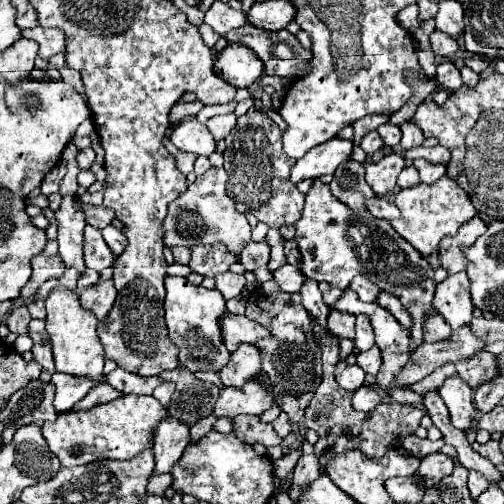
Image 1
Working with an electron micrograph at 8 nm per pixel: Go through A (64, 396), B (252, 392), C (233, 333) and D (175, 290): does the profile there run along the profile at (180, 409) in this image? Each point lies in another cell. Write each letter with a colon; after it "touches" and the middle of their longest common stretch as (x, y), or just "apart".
A: apart
B: touches (216, 401)
C: apart
D: touches (186, 368)

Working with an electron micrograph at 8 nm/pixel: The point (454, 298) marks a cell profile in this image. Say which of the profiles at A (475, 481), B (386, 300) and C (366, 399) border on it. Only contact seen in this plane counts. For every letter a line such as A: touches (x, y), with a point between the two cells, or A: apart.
A: apart
B: apart
C: apart

